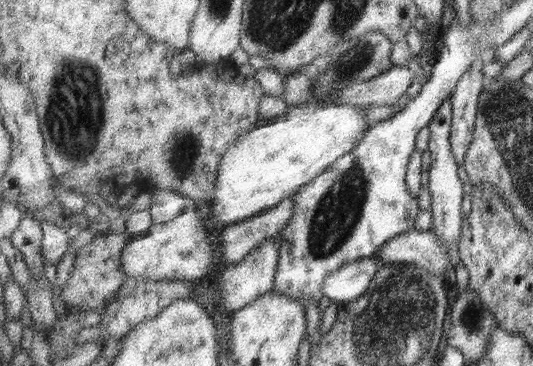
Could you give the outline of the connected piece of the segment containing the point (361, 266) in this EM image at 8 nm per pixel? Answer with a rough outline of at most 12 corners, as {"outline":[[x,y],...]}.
{"outline":[[377,256],[345,264],[324,288],[334,303],[368,292],[383,264]]}

